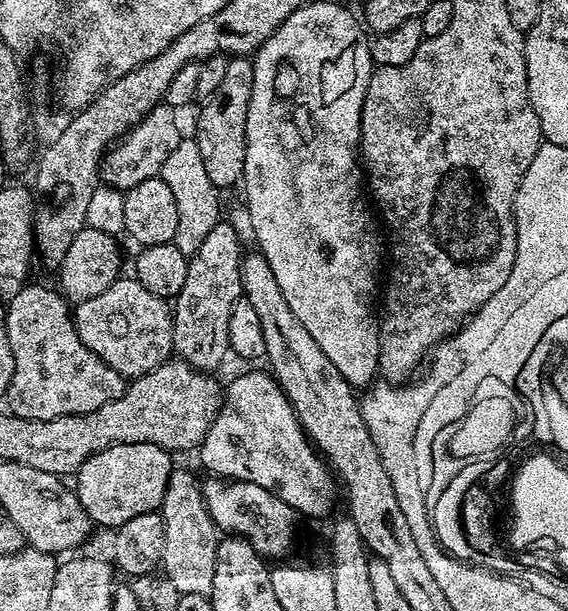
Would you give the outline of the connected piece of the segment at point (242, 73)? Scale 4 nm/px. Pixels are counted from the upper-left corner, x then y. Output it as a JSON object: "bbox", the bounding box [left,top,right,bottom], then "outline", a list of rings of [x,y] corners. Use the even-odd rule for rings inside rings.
{"bbox":[194,57,254,191],"outline":[[[232,57],[226,67],[226,76],[222,79],[218,91],[203,102],[200,114],[196,117],[194,140],[202,159],[206,163],[206,175],[217,190],[225,191],[239,182],[244,175],[246,163],[247,112],[250,111],[250,99],[254,91],[254,67],[248,57]]]}

